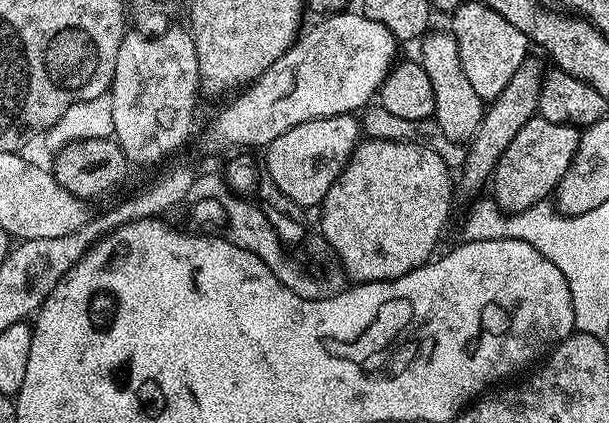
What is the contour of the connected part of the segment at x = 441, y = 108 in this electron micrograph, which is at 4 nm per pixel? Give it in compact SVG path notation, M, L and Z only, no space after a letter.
M449 31L434 32L427 32L420 41L420 46L422 45L420 63L424 71L428 71L428 79L432 79L432 95L436 95L433 120L437 121L440 131L444 131L448 139L466 143L480 127L484 102L480 95L476 95L472 83L468 83L468 75L464 75L464 67L460 64L460 47L454 34Z

